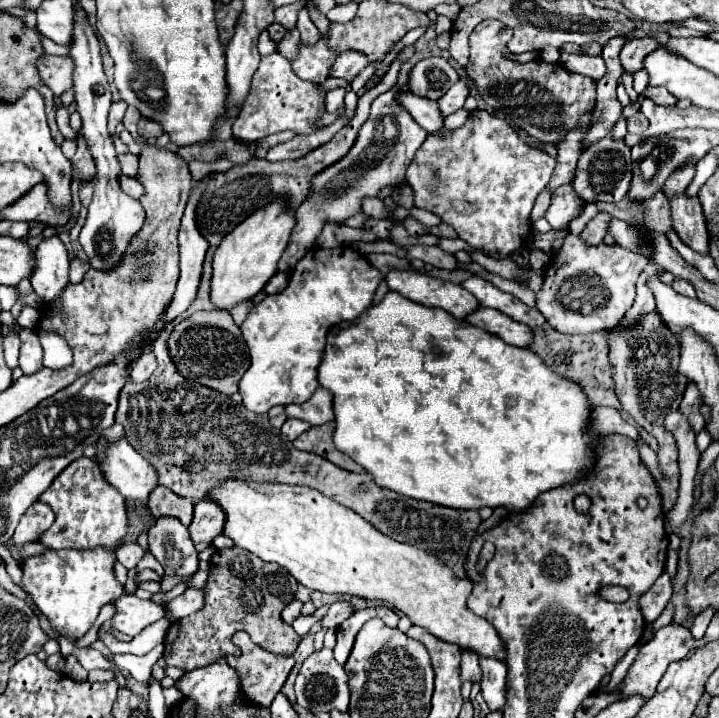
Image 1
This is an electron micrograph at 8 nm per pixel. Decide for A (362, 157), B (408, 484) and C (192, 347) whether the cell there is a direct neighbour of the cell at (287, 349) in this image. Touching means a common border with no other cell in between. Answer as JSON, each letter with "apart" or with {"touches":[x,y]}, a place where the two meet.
{"A":{"touches":[301,258]},"B":{"touches":[318,365]},"C":{"touches":[248,356]}}

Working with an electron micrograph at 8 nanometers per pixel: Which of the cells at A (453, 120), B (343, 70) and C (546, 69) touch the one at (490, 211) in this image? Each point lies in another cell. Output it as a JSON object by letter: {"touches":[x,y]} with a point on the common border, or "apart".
{"A":{"touches":[462,125]},"B":"apart","C":{"touches":[505,118]}}

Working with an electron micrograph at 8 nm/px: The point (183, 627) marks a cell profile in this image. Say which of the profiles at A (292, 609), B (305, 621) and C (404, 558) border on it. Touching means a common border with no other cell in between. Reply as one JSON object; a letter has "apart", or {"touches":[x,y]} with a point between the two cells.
{"A":{"touches":[282,611]},"B":{"touches":[295,631]},"C":{"touches":[268,561]}}

